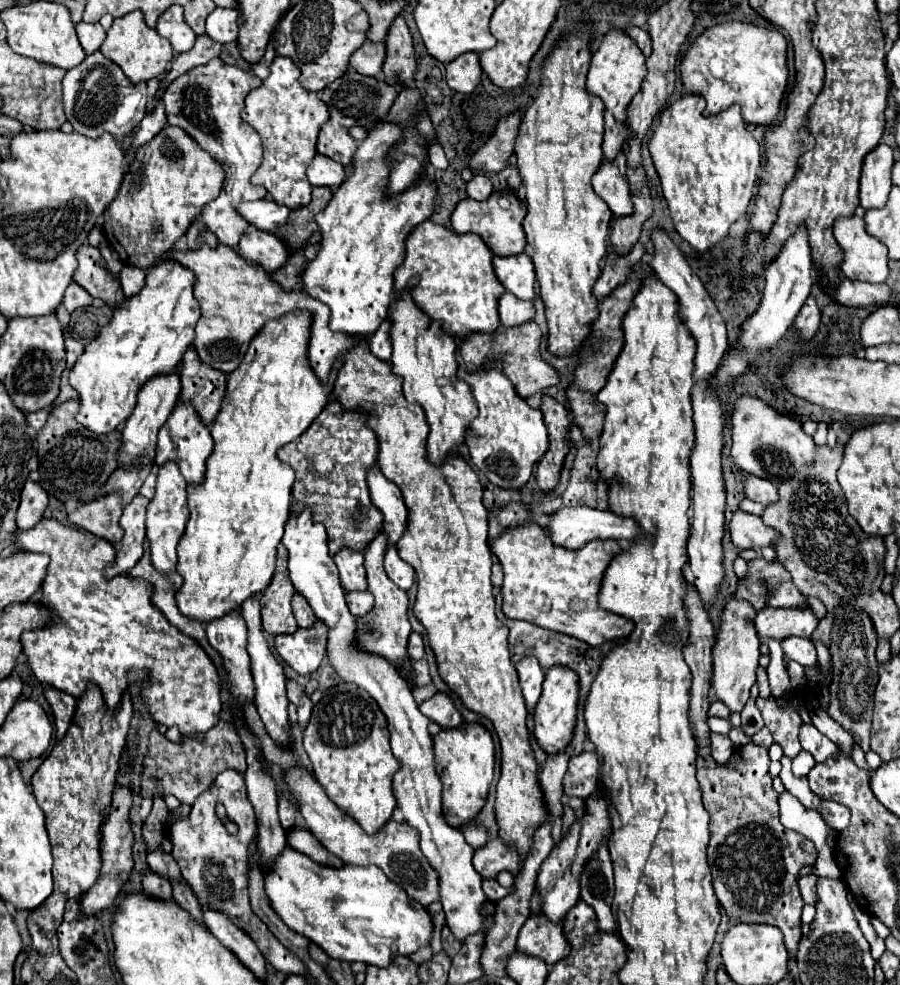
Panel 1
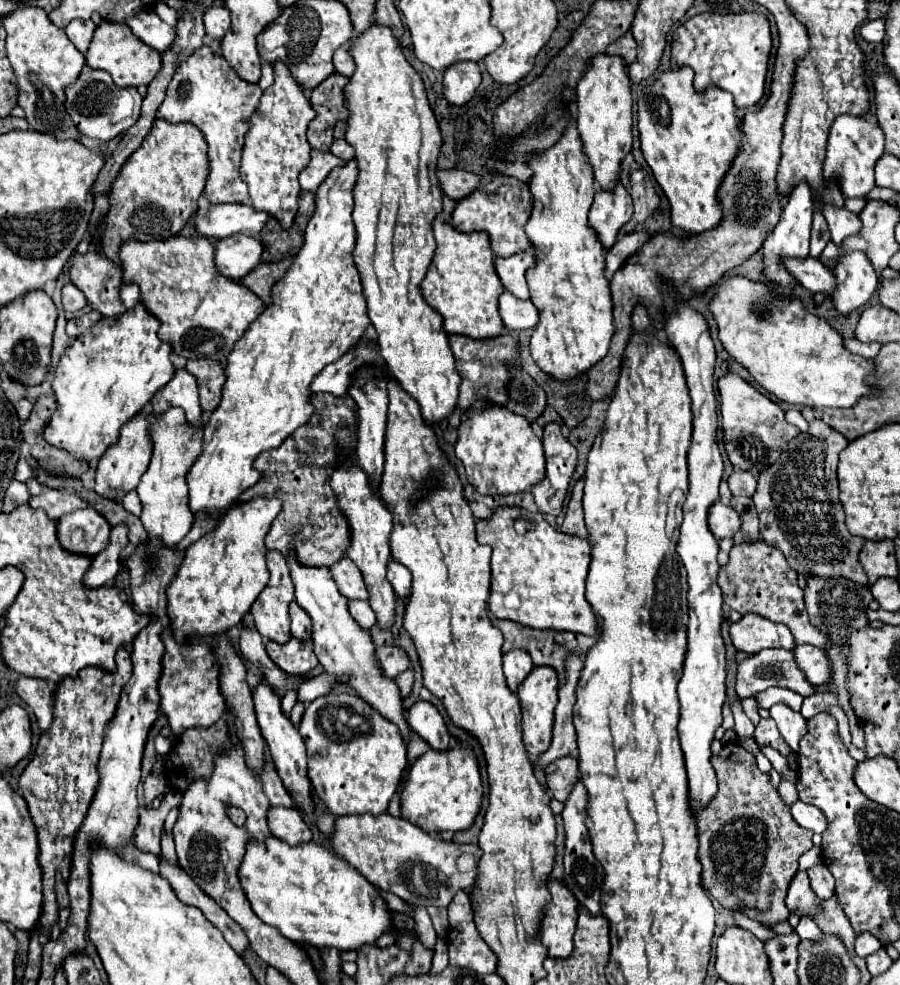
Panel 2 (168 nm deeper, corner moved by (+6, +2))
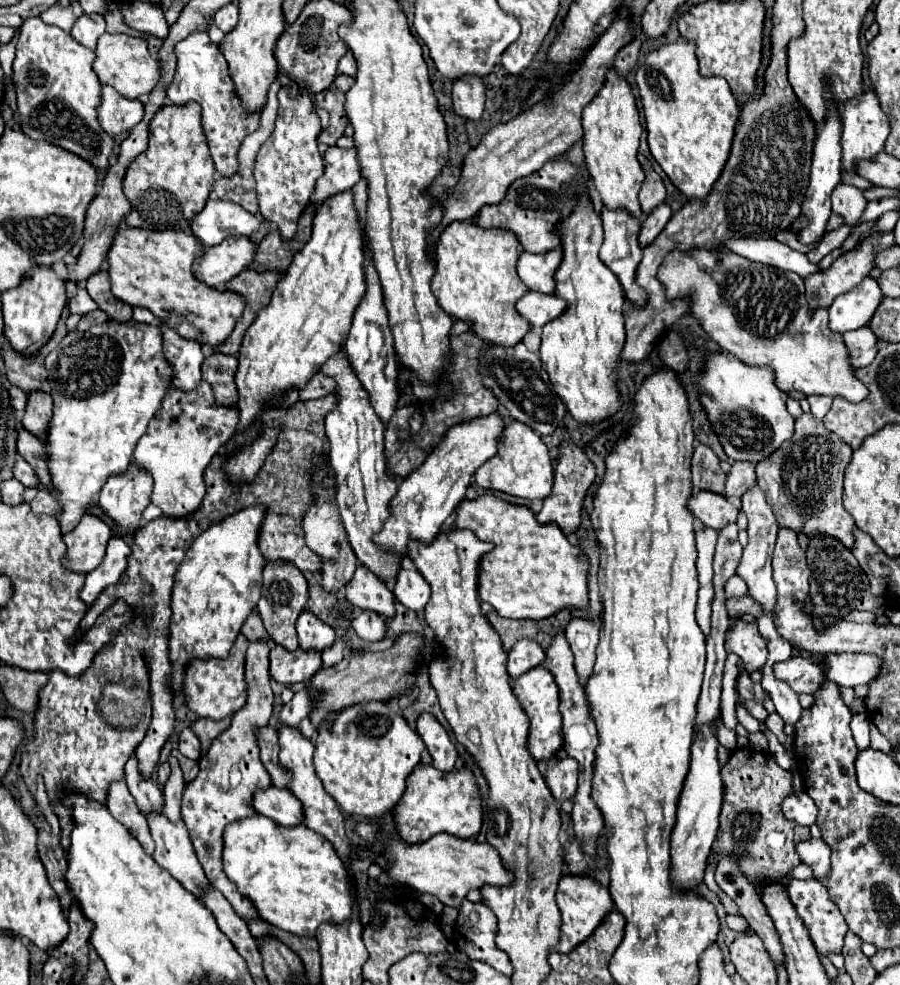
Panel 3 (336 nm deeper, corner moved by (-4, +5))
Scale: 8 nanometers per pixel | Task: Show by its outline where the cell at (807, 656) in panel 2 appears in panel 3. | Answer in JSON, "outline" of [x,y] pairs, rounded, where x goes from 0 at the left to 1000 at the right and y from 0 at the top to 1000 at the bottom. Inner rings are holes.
{"outline":[[[918,663],[913,673],[918,687],[936,697],[964,695],[978,677],[976,667],[958,663]]]}

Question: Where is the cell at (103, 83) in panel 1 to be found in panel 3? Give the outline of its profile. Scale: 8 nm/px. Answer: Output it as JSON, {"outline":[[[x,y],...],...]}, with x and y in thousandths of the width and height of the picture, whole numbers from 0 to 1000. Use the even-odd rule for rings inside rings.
{"outline":[[[113,86],[113,101],[107,117],[109,125],[120,137],[131,137],[144,133],[151,125],[156,125],[160,107],[156,101],[140,101],[127,88]]]}

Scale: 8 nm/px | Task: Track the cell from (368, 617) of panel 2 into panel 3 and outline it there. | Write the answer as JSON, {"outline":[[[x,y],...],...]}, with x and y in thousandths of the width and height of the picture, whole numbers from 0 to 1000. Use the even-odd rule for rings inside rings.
{"outline":[[[404,618],[404,620],[396,622],[396,626],[391,630],[391,639],[404,651],[422,651],[422,649],[427,649],[429,635],[427,635],[427,626],[424,624],[420,624],[418,620]]]}

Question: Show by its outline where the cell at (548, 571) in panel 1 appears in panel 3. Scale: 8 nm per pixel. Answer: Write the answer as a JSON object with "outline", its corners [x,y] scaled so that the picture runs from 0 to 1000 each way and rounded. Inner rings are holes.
{"outline":[[[536,503],[527,509],[516,507],[507,517],[504,535],[524,537],[531,547],[547,549],[551,555],[533,572],[533,608],[544,612],[553,624],[564,628],[607,628],[624,618],[653,618],[653,578],[656,572],[642,553],[631,551],[618,531],[598,531],[584,513],[571,513],[549,503]]]}

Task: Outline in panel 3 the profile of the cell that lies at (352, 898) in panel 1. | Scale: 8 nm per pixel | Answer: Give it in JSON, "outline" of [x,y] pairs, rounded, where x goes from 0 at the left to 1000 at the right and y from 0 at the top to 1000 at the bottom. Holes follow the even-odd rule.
{"outline":[[[300,799],[300,803],[287,803],[282,807],[282,819],[289,827],[267,831],[251,840],[247,870],[251,888],[269,909],[282,915],[289,931],[333,951],[349,951],[358,937],[380,939],[391,933],[393,921],[402,917],[393,894],[371,860],[358,848],[336,838],[338,819],[331,809],[320,801],[311,803]]]}

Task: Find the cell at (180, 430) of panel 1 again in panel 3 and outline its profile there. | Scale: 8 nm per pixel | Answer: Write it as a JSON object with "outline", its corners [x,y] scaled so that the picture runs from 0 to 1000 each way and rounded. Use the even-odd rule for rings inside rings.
{"outline":[[[189,332],[180,334],[182,340],[182,360],[193,373],[191,391],[200,397],[213,397],[224,389],[222,371],[227,366],[224,352],[216,346],[207,346],[200,340],[193,340]]]}

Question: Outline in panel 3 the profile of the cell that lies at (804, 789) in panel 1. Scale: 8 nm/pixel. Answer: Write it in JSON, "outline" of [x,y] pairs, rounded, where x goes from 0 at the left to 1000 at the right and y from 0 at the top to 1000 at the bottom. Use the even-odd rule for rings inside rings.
{"outline":[[[822,716],[818,718],[818,728],[820,728],[820,734],[824,734],[829,738],[831,744],[842,744],[842,736],[844,734],[831,722],[827,722]]]}

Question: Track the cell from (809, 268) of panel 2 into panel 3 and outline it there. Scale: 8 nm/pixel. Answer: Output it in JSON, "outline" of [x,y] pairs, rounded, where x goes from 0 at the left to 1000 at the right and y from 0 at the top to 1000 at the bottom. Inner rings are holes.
{"outline":[[[809,243],[807,251],[833,265],[858,269],[871,275],[882,275],[891,283],[911,275],[911,271],[907,267],[900,267],[893,257],[862,243]]]}

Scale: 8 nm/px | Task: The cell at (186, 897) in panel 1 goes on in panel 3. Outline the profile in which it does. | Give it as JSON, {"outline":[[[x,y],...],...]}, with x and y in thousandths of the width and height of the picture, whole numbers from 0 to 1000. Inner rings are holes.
{"outline":[[[193,768],[187,771],[190,785],[187,795],[182,797],[182,827],[189,834],[198,834],[200,831],[200,821],[202,821],[202,805],[204,805],[204,797],[202,797],[202,781],[200,775]]]}

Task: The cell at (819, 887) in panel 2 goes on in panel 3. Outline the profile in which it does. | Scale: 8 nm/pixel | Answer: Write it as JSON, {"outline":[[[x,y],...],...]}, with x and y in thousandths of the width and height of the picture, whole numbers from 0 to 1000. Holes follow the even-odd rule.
{"outline":[[[898,852],[884,858],[889,872],[902,880],[907,892],[916,892],[922,888],[922,860],[913,852]]]}

